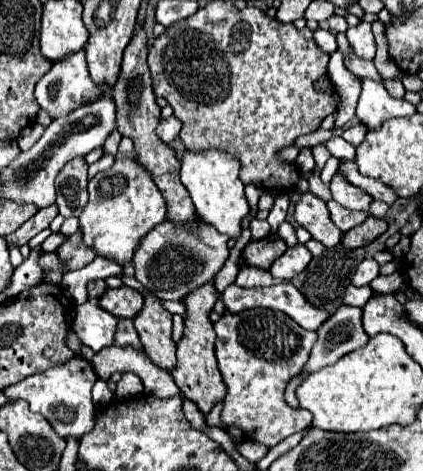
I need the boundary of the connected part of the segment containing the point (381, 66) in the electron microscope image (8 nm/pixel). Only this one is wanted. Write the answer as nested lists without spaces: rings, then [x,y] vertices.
[[[380,20],[372,23],[372,32],[376,42],[376,56],[373,60],[376,69],[383,79],[400,79],[401,70],[394,64],[388,54],[388,44],[385,37],[385,25]]]

